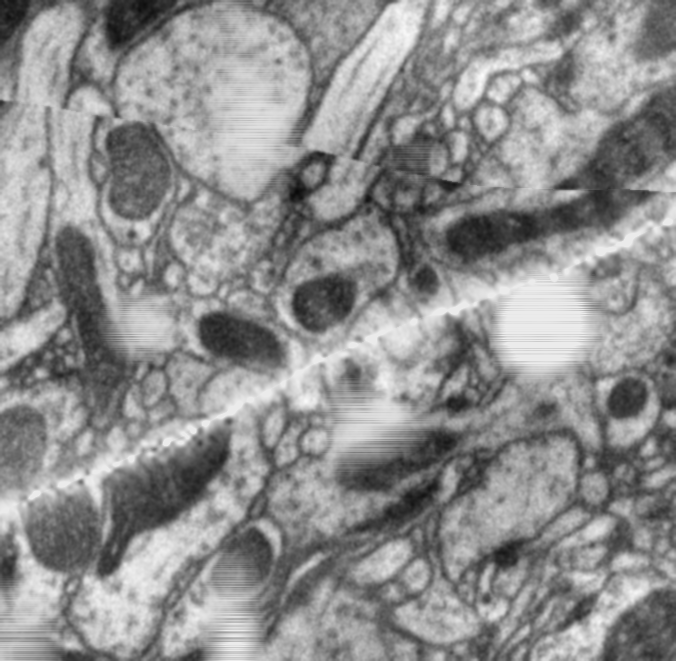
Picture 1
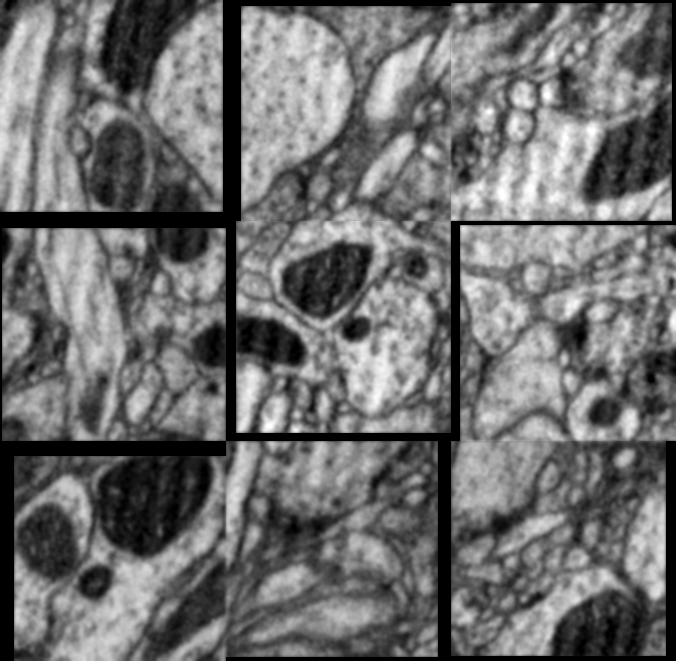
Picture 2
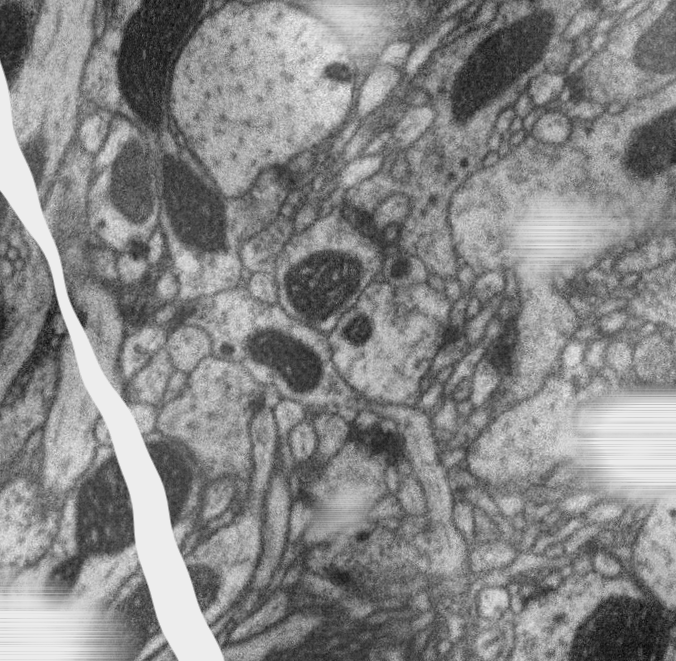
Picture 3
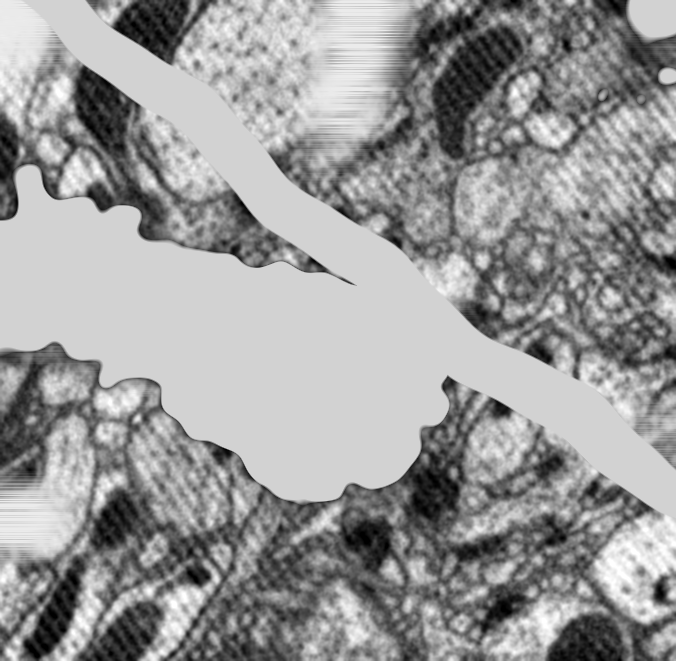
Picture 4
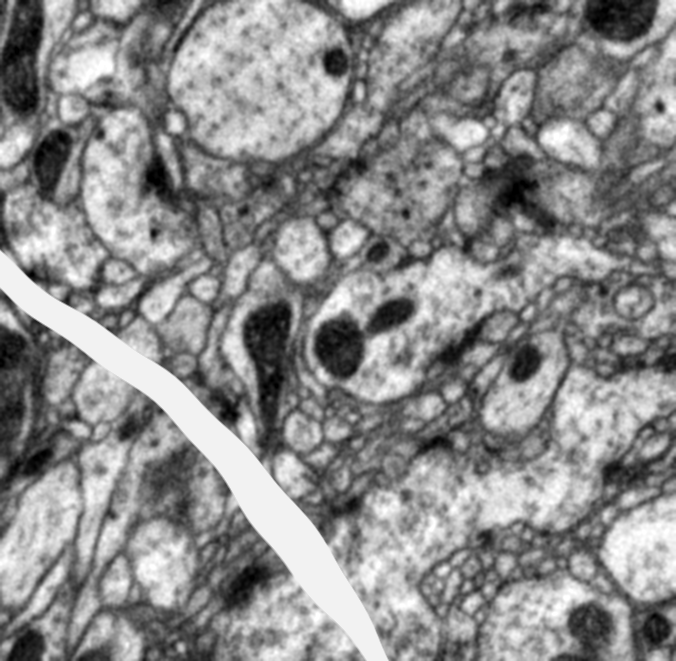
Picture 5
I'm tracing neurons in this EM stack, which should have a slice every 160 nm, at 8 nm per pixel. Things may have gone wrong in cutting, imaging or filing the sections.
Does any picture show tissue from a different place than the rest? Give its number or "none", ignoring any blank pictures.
none

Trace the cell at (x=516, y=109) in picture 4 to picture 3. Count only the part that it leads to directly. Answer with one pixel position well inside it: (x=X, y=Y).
(x=547, y=87)

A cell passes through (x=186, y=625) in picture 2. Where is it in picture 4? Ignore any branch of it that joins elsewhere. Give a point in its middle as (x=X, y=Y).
(x=142, y=626)

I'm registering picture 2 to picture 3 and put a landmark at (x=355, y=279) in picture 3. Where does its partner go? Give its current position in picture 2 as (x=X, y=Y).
(x=353, y=276)

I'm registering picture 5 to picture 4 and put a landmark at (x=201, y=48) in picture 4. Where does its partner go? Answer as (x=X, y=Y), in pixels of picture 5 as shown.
(x=204, y=51)

